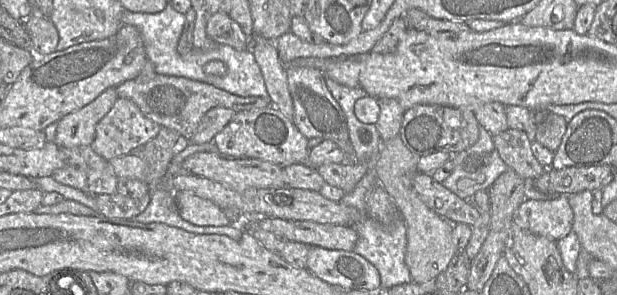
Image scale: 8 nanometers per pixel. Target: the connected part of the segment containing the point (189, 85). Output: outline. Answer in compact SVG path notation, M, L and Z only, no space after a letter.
M157 74L149 81L127 80L116 86L115 90L119 97L135 102L147 118L161 127L177 131L188 140L191 140L201 119L212 108L225 107L239 112L271 105L270 98L241 97L207 83L163 74Z

